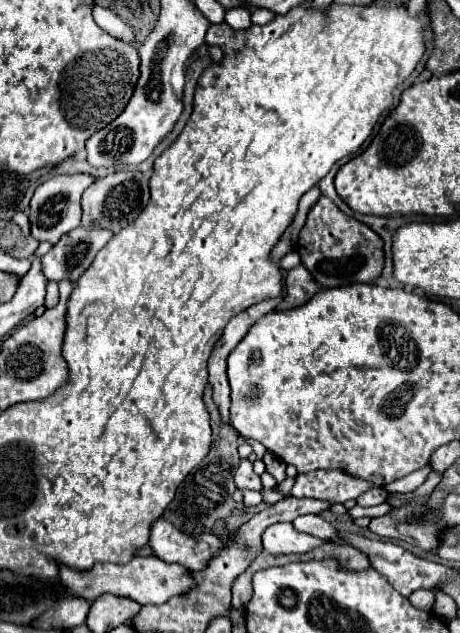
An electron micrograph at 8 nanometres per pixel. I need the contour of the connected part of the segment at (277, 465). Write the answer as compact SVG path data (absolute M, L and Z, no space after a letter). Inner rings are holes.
M267 459L265 461L265 467L267 467L267 471L277 479L277 483L281 483L283 479L285 479L285 463L281 461L281 459Z

